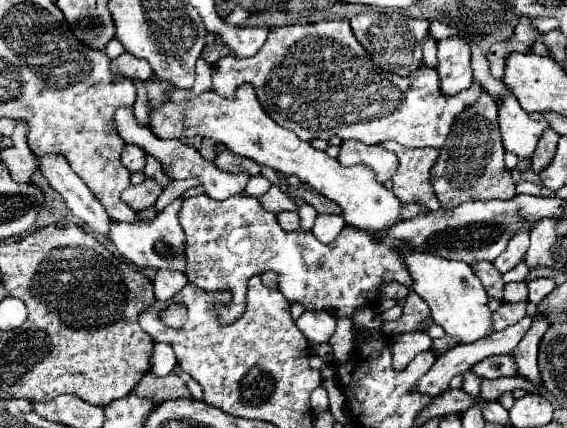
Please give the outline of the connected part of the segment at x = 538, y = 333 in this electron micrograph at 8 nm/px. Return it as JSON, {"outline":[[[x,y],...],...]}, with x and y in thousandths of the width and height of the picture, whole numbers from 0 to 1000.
{"outline":[[[945,743],[931,780],[921,790],[921,799],[907,818],[907,836],[914,836],[914,869],[928,869],[928,879],[942,879],[942,897],[952,897],[952,864],[949,864],[949,804],[956,794],[956,780],[966,771],[963,743]]]}

